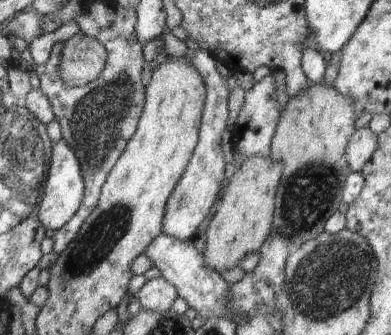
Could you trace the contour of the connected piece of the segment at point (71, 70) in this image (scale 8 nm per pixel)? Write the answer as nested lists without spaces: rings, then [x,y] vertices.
[[[82,29],[80,33],[64,41],[60,63],[58,64],[58,72],[66,86],[77,88],[94,81],[102,73],[106,62],[107,51],[104,49],[104,46],[96,38],[91,38],[84,33]]]

